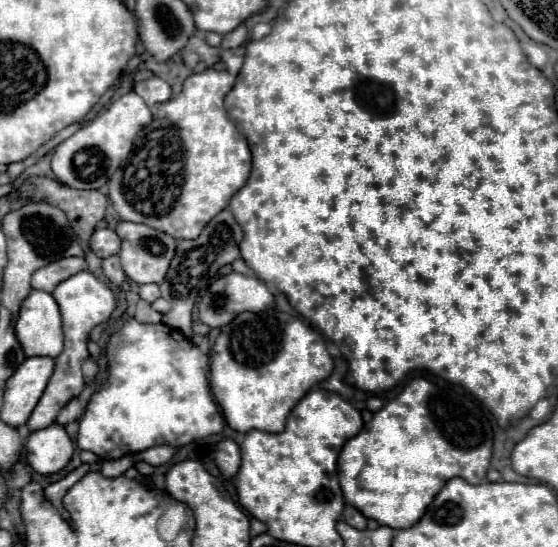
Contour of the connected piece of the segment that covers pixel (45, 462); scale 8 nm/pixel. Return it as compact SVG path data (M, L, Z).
M50 424L42 430L30 432L26 440L26 460L40 474L60 472L74 452L74 444L68 438L64 426Z

